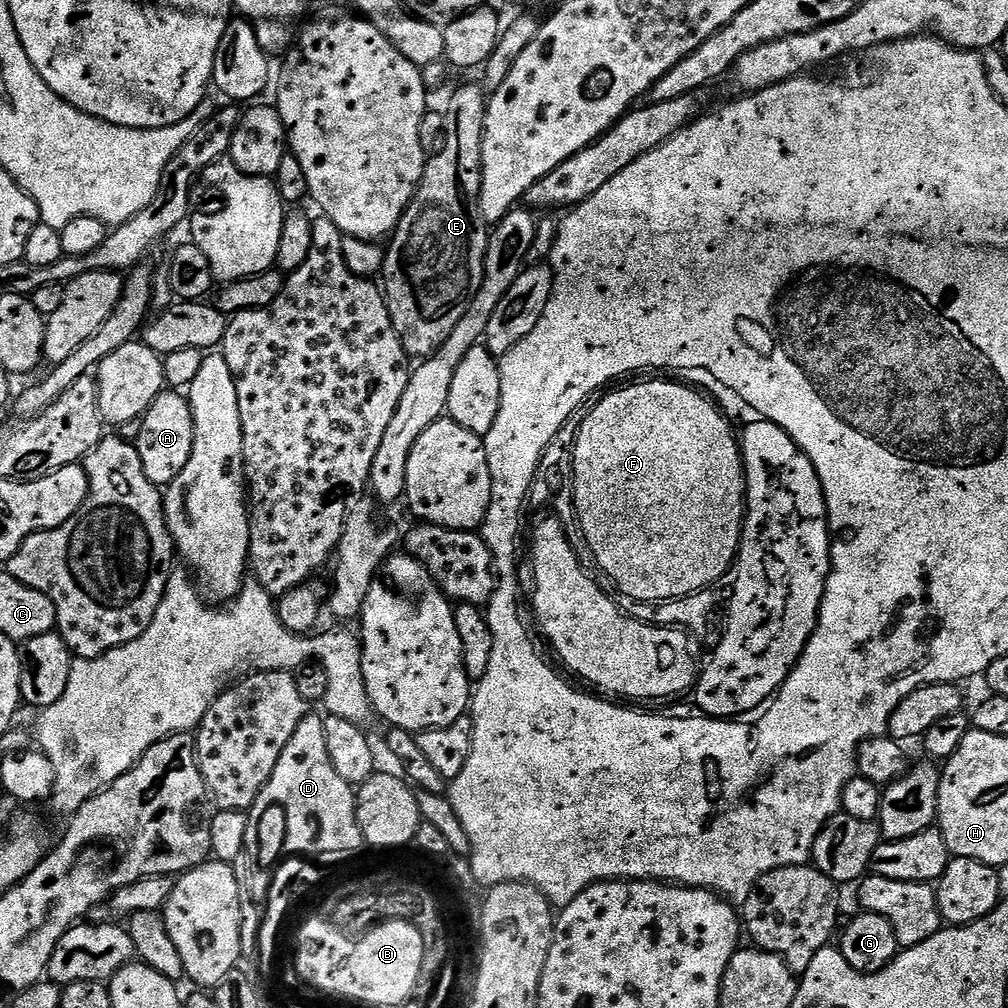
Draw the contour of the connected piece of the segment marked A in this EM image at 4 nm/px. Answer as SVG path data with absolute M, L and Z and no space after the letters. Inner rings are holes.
M165 390L154 398L154 402L144 412L139 421L140 433L134 436L138 450L138 458L142 458L142 470L146 470L146 478L157 486L167 486L186 470L186 462L190 462L190 454L194 446L194 418L192 408L188 404L187 395L176 390Z

